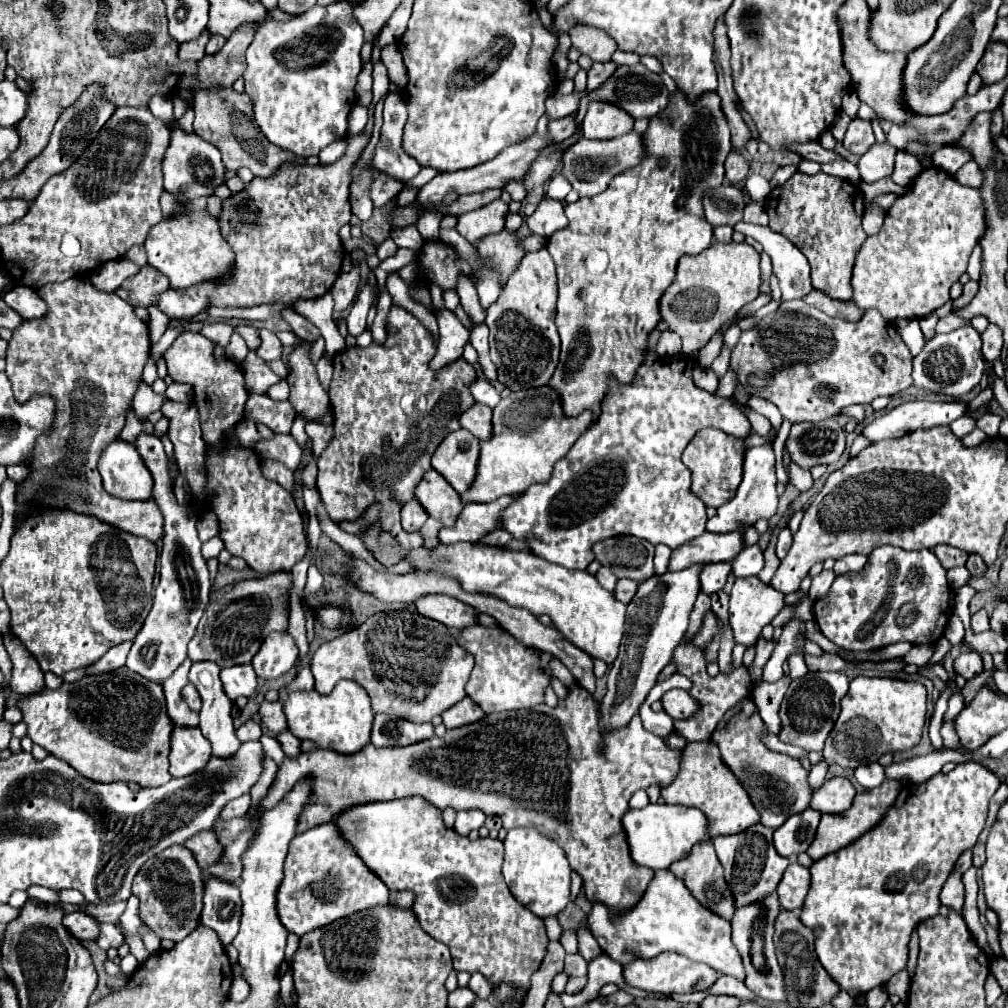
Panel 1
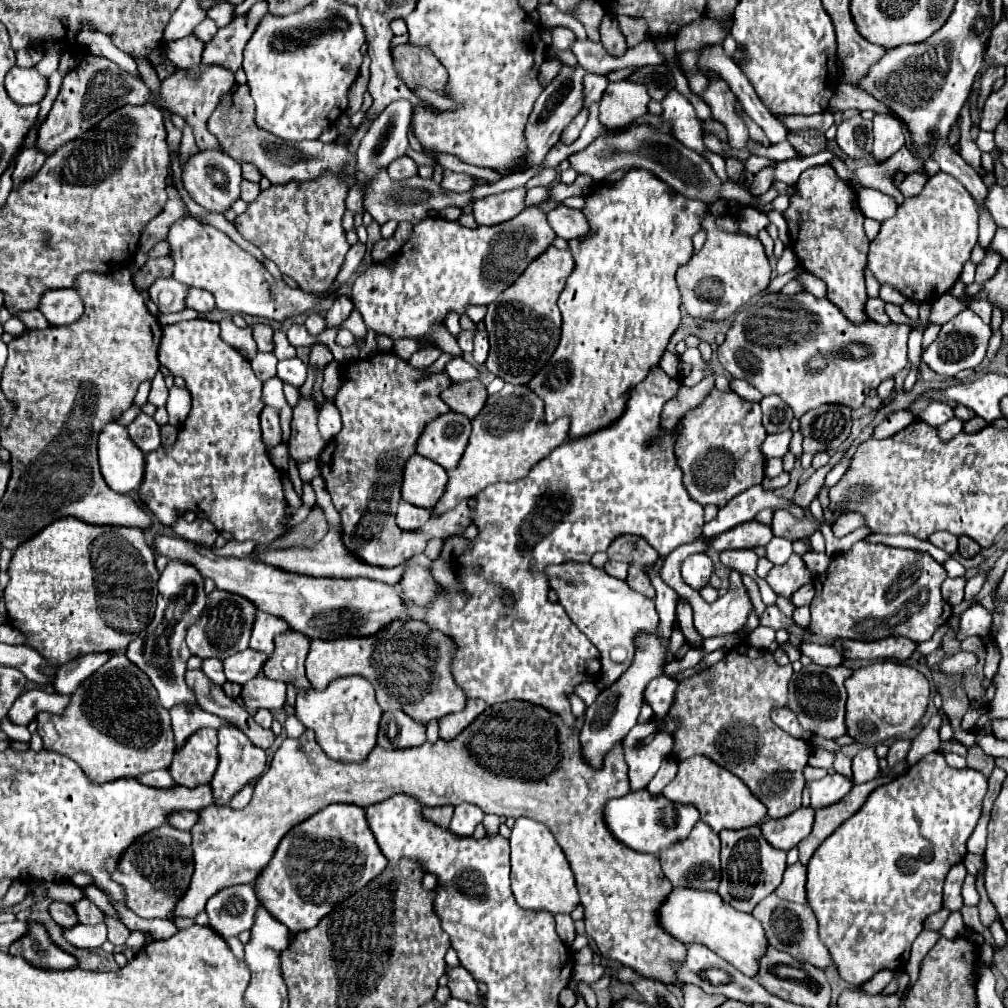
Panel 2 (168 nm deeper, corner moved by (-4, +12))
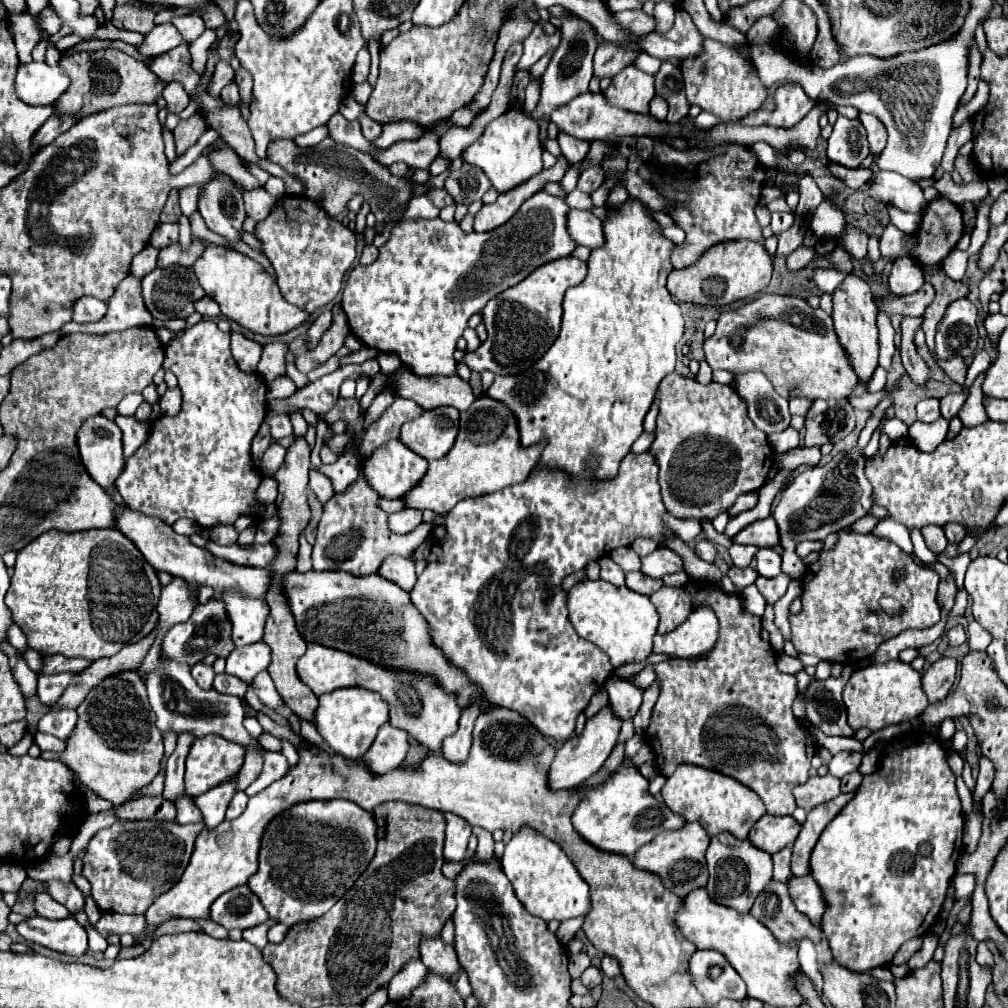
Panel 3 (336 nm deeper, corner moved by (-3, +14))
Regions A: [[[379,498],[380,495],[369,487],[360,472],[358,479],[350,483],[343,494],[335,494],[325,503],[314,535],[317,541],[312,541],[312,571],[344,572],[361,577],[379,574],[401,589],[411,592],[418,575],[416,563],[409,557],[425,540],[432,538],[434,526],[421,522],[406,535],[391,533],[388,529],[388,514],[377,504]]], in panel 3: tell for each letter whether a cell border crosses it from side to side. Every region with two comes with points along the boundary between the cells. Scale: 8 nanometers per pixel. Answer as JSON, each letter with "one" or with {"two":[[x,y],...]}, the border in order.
{"A":{"two":[[408,558],[398,554],[389,555],[380,563],[376,571],[377,573]]}}

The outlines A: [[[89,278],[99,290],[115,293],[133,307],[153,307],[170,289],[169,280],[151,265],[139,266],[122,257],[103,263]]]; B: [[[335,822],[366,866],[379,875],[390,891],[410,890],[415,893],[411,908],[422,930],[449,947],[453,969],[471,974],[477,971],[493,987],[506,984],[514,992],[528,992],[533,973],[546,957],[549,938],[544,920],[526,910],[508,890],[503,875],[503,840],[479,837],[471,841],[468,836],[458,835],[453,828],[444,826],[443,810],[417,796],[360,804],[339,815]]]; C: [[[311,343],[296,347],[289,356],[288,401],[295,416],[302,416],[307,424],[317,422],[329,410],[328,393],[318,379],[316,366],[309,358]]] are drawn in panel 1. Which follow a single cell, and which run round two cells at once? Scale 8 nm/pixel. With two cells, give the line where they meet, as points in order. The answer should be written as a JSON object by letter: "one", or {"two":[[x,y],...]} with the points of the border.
{"A":{"two":[[141,266],[128,278],[115,292]]},"B":"one","C":"one"}

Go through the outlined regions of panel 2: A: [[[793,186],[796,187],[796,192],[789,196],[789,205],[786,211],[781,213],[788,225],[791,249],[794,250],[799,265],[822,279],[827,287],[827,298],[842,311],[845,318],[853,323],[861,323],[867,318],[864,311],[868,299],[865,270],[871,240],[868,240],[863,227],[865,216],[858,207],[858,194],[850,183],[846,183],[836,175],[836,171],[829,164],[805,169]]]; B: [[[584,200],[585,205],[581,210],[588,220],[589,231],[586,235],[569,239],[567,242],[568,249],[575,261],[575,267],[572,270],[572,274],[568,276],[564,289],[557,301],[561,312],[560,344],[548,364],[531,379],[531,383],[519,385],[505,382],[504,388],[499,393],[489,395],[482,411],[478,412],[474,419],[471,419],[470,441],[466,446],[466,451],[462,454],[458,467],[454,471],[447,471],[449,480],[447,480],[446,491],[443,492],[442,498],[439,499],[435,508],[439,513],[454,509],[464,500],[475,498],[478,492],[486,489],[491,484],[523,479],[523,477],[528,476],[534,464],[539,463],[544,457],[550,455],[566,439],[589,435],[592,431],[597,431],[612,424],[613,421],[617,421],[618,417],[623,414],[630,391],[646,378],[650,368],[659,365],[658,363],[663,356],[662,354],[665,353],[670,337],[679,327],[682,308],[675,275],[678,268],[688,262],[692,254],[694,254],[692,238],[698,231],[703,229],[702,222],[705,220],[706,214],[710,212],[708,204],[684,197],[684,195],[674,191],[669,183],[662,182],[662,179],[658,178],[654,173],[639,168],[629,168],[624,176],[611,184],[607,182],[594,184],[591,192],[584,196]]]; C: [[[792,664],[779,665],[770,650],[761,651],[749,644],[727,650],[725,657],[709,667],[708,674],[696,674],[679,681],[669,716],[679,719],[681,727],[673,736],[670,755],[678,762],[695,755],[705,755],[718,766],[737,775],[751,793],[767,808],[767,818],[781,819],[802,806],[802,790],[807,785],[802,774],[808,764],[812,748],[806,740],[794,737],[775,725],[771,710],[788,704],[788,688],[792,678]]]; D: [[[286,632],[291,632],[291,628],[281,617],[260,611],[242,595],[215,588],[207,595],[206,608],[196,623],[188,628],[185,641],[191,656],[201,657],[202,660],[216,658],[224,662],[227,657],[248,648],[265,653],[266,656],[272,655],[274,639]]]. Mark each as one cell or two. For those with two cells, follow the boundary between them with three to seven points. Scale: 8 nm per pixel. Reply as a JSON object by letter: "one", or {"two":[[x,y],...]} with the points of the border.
{"A":"one","B":{"two":[[529,384],[544,404],[544,418],[547,422],[564,415],[569,418],[569,437]]},"C":"one","D":{"two":[[258,609],[252,623],[249,647]]}}

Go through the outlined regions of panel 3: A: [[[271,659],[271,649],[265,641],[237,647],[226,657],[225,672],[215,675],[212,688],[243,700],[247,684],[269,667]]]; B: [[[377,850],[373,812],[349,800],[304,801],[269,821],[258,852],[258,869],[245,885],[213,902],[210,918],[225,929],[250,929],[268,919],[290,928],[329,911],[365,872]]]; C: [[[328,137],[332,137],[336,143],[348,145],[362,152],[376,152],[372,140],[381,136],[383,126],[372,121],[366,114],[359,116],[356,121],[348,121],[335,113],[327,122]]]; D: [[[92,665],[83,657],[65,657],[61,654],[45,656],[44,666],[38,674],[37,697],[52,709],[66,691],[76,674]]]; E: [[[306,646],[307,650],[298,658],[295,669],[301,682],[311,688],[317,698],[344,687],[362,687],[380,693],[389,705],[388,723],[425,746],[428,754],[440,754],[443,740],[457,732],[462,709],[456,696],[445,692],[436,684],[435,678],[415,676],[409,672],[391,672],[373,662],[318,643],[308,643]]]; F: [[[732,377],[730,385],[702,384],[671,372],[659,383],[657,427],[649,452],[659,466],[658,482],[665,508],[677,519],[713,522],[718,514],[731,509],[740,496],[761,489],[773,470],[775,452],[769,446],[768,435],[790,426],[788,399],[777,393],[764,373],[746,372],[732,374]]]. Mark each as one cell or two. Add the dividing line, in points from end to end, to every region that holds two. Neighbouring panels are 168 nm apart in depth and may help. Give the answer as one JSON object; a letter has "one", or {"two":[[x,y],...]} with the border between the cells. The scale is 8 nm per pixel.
{"A":{"two":[[225,672],[238,676],[248,683]]},"B":{"two":[[246,883],[262,904],[269,918]]},"C":{"two":[[356,119],[360,132],[371,142]]},"D":{"two":[[40,673],[58,672],[76,673]]},"E":"one","F":{"two":[[730,385],[744,403],[748,418],[756,428],[767,435]]}}

